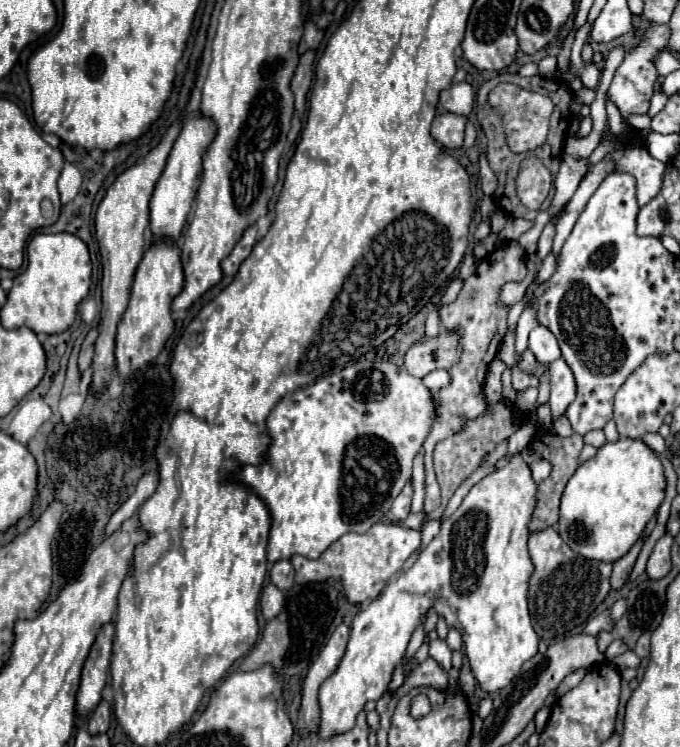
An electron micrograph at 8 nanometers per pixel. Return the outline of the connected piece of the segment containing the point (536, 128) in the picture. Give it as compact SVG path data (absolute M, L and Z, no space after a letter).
M499 83L491 93L489 93L489 103L505 115L505 135L509 139L509 147L513 151L533 151L535 147L545 143L547 131L549 131L549 117L553 111L553 101L541 93L533 93L527 89L521 89L519 85L513 83Z

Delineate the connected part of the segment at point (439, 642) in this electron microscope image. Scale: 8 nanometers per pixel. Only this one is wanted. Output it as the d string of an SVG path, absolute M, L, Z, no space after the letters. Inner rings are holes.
M431 639L429 641L429 655L437 659L445 669L451 669L451 649L443 639Z

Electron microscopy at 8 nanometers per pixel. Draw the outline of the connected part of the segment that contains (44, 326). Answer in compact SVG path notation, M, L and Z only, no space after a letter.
M37 233L27 245L27 269L13 279L7 303L1 307L5 329L29 327L35 333L63 333L75 321L77 305L91 287L91 259L87 245L75 235Z

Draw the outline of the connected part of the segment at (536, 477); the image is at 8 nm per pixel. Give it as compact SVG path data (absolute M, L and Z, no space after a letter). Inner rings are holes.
M535 461L535 463L531 463L531 475L533 475L533 481L536 484L541 482L541 479L547 479L549 477L549 471L551 471L551 467L549 467L549 463L545 463L545 461Z

